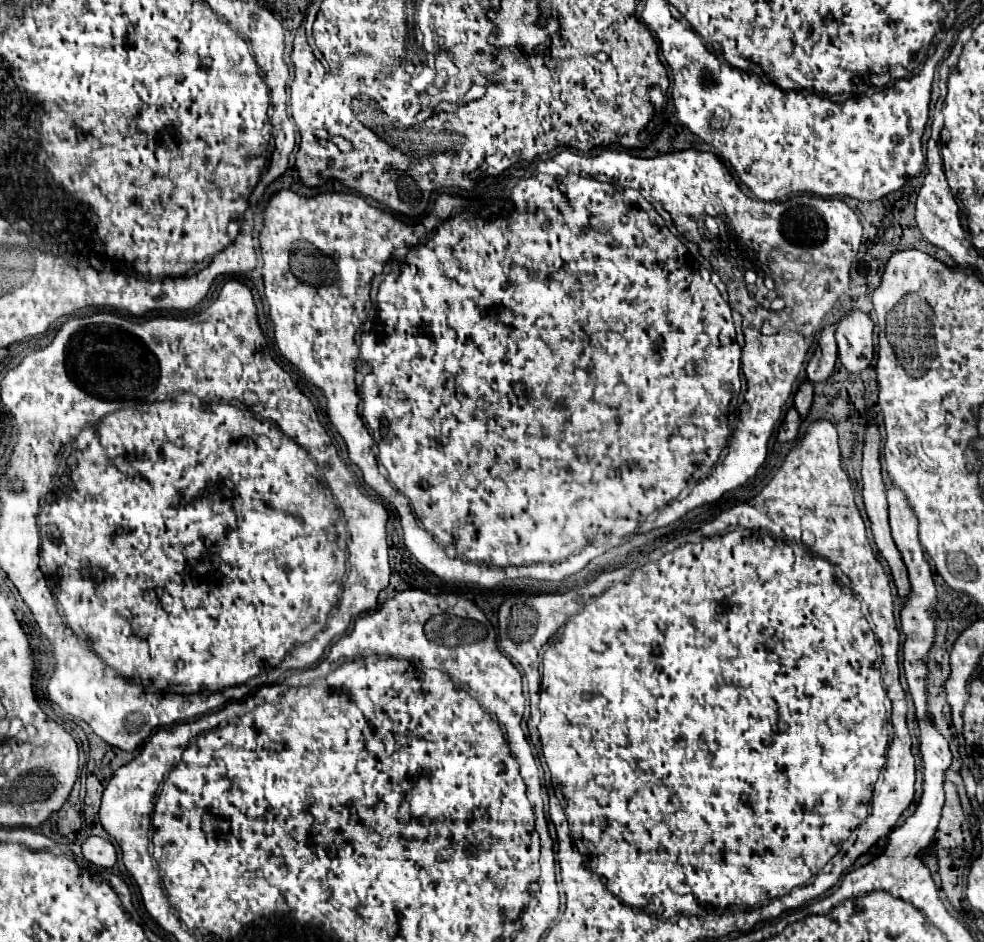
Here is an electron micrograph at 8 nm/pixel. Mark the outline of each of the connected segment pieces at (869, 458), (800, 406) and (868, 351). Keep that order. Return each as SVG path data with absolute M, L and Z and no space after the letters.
M870 421L868 429L866 429L866 437L864 437L864 463L862 463L862 483L864 483L864 489L862 489L862 495L864 495L864 505L866 505L866 513L868 513L868 519L870 519L870 527L872 527L872 533L874 533L874 541L882 553L882 557L888 561L890 565L890 571L892 571L892 579L894 579L894 585L898 587L898 595L902 601L906 601L906 589L910 589L910 583L908 583L908 577L906 577L906 567L902 565L902 557L892 541L892 535L890 535L890 525L888 525L888 503L886 503L886 485L884 485L884 479L882 479L882 473L880 473L880 435L878 435L878 427Z
M806 381L804 385L800 385L800 389L794 395L794 407L796 407L796 411L800 413L802 419L808 415L810 405L812 405L812 383Z
M860 311L850 313L838 323L836 327L838 357L850 373L862 373L864 369L868 369L874 357L872 331L874 325L870 317Z

